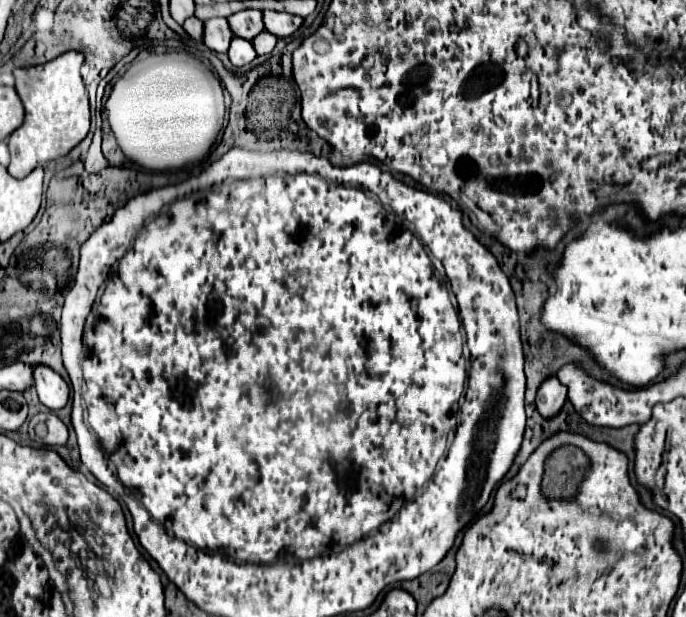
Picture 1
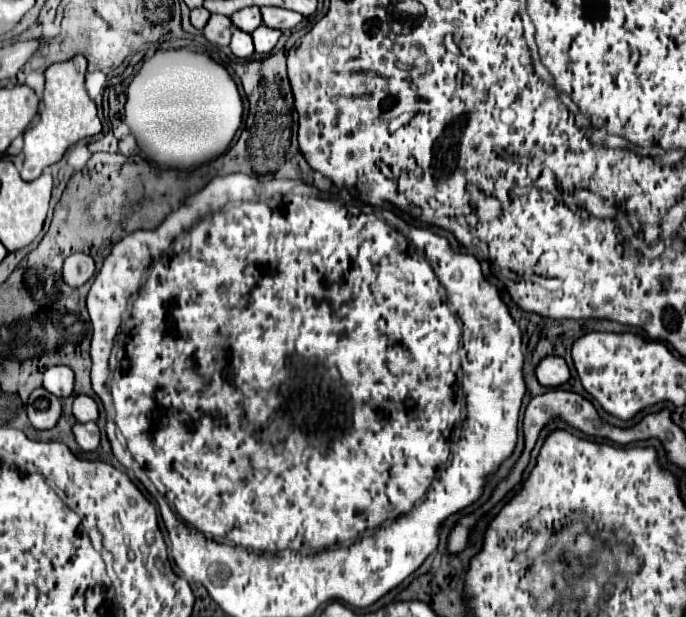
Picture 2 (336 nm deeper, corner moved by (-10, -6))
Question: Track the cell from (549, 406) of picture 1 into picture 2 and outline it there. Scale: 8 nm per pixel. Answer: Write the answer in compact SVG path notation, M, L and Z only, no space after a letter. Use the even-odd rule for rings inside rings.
M554 355L544 357L536 365L534 375L540 381L540 385L544 385L544 387L560 387L570 379L570 371L568 371L566 361L562 357L554 357Z

